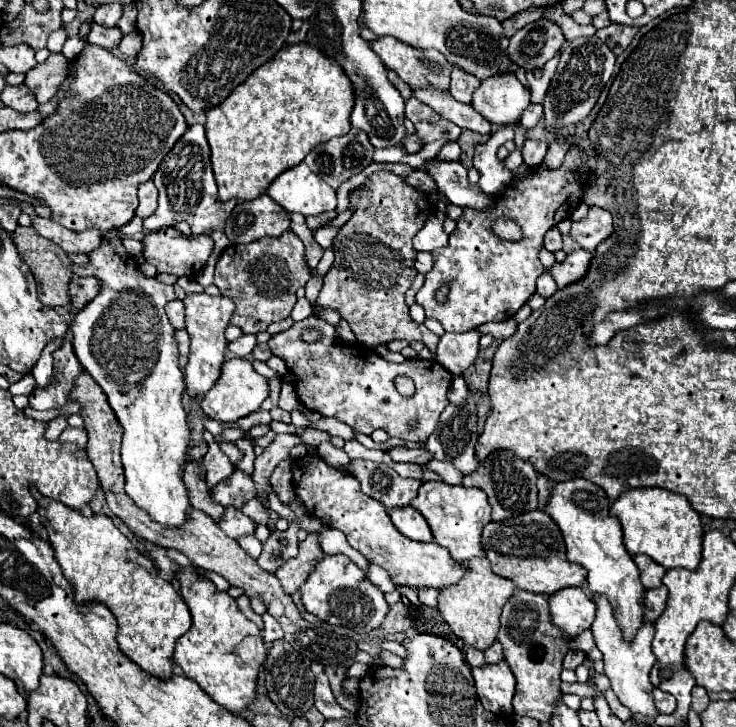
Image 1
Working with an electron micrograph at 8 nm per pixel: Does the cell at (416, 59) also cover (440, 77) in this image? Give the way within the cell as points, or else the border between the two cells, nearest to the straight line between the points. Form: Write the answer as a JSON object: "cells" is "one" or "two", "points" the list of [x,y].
{"cells":"one","points":[[428,71]]}

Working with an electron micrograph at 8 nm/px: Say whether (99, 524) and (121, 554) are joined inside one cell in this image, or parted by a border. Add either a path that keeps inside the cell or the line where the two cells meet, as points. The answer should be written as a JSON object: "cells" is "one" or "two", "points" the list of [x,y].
{"cells":"one","points":[[110,538]]}

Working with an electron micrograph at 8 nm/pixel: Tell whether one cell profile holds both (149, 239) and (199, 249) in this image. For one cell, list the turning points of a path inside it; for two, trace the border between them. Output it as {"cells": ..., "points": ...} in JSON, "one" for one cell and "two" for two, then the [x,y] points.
{"cells":"one","points":[[174,245]]}

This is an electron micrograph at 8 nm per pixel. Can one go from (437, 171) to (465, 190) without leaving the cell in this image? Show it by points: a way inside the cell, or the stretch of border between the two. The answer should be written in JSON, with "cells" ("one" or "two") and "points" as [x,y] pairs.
{"cells":"one","points":[[447,187]]}

